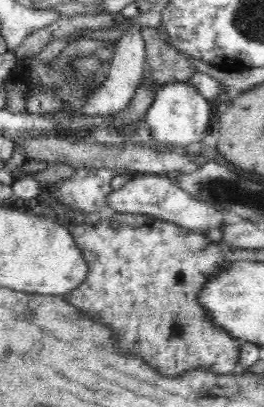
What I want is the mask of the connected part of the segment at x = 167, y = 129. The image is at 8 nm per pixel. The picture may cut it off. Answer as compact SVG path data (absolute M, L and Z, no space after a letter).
M188 82L167 83L157 87L155 101L144 120L150 126L152 138L159 143L181 147L203 140L211 130L212 104Z

